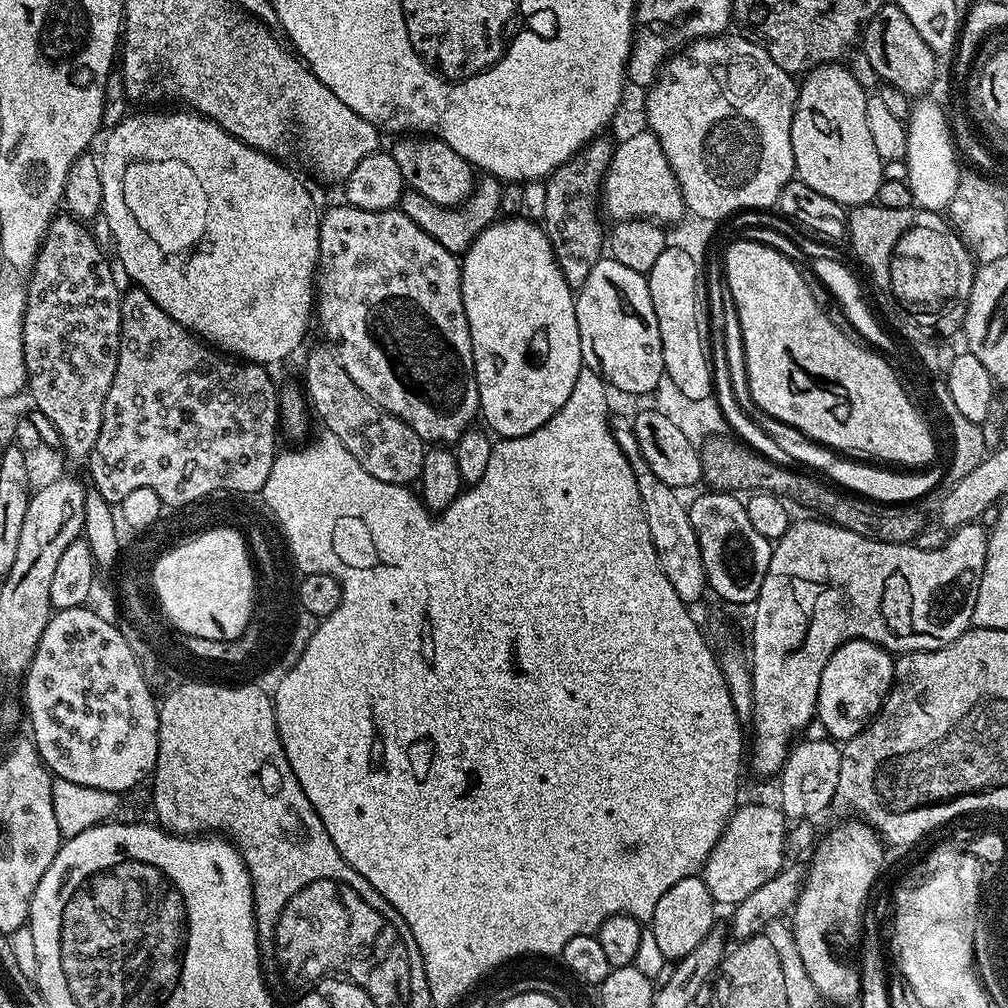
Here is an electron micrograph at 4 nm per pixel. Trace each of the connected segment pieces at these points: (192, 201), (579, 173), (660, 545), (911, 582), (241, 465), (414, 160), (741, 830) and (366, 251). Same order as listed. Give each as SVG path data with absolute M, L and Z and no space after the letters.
M136 164L128 176L128 204L136 212L136 220L164 244L164 248L188 248L200 228L204 228L204 192L196 184L196 175L180 164Z
M597 138L587 144L558 170L554 170L546 180L546 214L542 221L542 227L554 250L558 270L562 270L562 278L566 278L566 282L574 290L581 288L586 282L586 278L590 278L590 270L594 270L594 266L606 252L606 228L604 232L603 226L600 225L600 220L602 221L602 189L604 176L612 162L614 144L613 141L604 139Z
M615 413L610 422L612 436L618 442L619 449L630 462L631 470L634 472L639 498L643 504L643 512L646 514L647 526L650 529L651 542L655 554L658 555L662 572L669 579L670 586L673 586L678 598L681 598L684 604L694 606L704 592L707 593L708 587L705 567L702 566L701 547L698 546L697 535L694 534L694 528L690 524L687 505L681 502L679 498L681 495L675 489L666 486L650 470L646 458L642 457L642 452L638 447L637 436L633 432L629 417Z
M808 518L812 520L800 520L789 523L786 534L775 541L772 546L770 566L766 570L766 578L762 578L762 590L758 590L758 598L752 612L752 652L750 651L750 663L752 665L752 740L750 736L750 756L752 752L752 768L760 776L775 777L784 766L790 749L797 739L796 732L800 732L808 723L813 723L816 716L816 699L818 698L818 686L822 678L822 670L826 670L826 662L842 646L851 640L865 640L885 648L893 654L905 652L929 652L946 646L954 638L958 638L963 632L973 627L972 615L974 614L974 601L978 598L978 586L982 582L982 566L986 566L986 546L988 545L987 527L983 523L973 522L963 524L949 535L946 546L938 550L922 550L915 543L887 544L866 538L862 534L854 534L854 530L839 528L838 525L824 518Z
M135 286L129 287L129 292L125 291L121 298L121 338L120 349L117 356L117 370L114 372L114 380L110 384L109 393L106 394L105 408L102 410L102 428L98 440L94 443L92 452L87 456L86 464L92 467L91 483L102 494L102 498L106 498L106 502L113 506L118 506L126 498L126 494L130 494L133 490L154 490L154 494L158 494L158 498L166 506L173 504L173 509L180 510L194 501L200 500L204 496L215 496L217 494L232 494L228 492L256 492L259 493L263 489L266 478L270 478L270 470L274 466L278 455L278 447L276 448L276 428L278 432L278 392L276 396L276 384L268 377L269 369L262 364L254 364L251 362L241 362L236 358L229 358L227 355L221 354L217 349L209 346L205 341L192 335L188 329L182 327L178 322L174 322L174 318L170 318L170 314L166 314L166 310L162 310L154 302L154 298L150 298L150 294L146 294L146 290Z
M402 136L394 146L391 145L392 157L401 171L405 185L414 192L422 194L430 201L444 207L459 207L475 188L476 174L460 154L436 137Z
M741 803L729 818L716 845L710 850L702 869L706 890L717 905L735 906L742 903L770 878L785 867L786 817L779 807L768 804Z
M340 202L337 208L332 208L320 217L320 263L316 266L314 281L314 312L320 316L320 328L336 356L342 362L346 374L350 376L354 386L370 398L382 410L402 418L418 434L418 438L432 446L452 446L462 438L467 428L477 423L480 410L478 398L478 382L474 370L472 357L472 343L470 342L470 326L466 322L466 310L462 306L462 278L460 277L461 261L446 246L442 246L426 230L414 226L410 218L399 210L390 212L371 212L358 210L347 202Z

